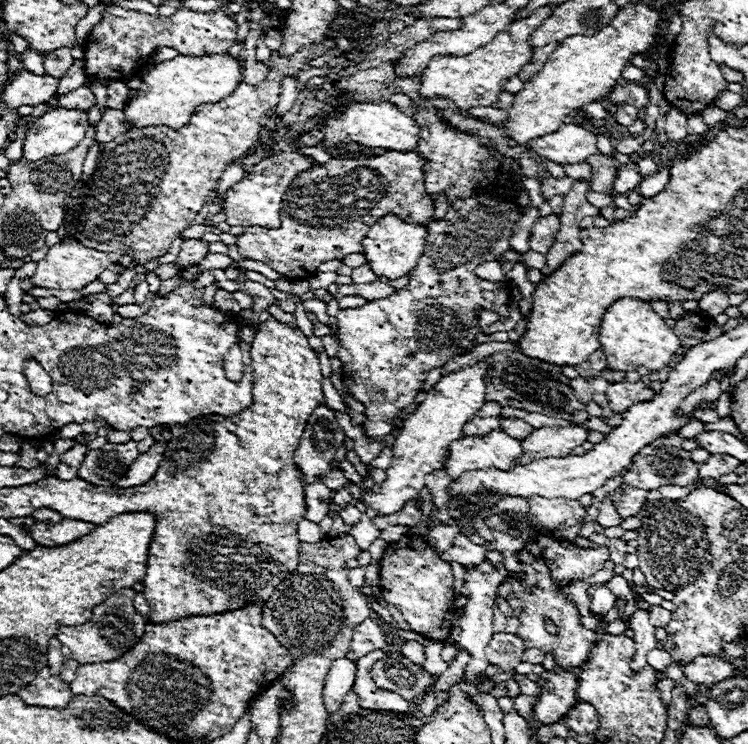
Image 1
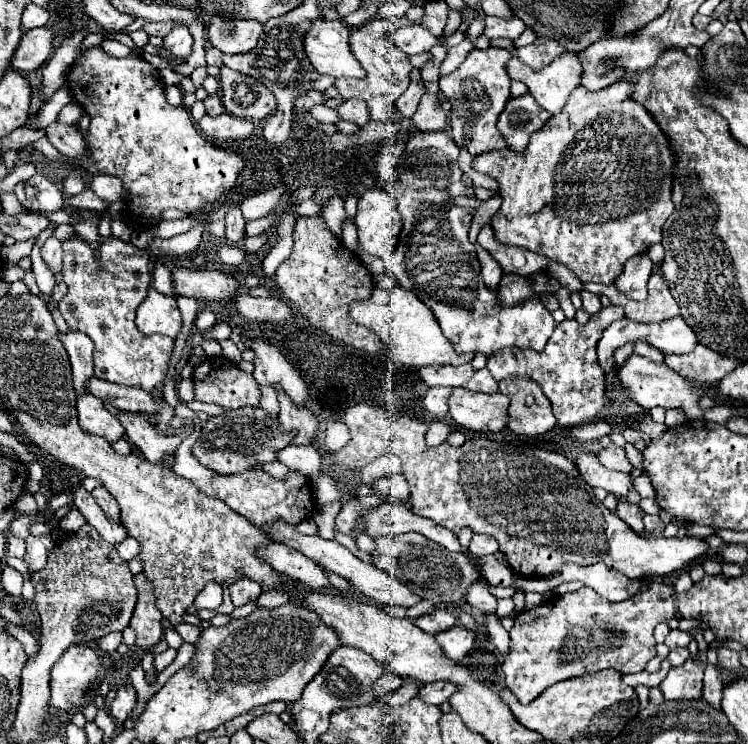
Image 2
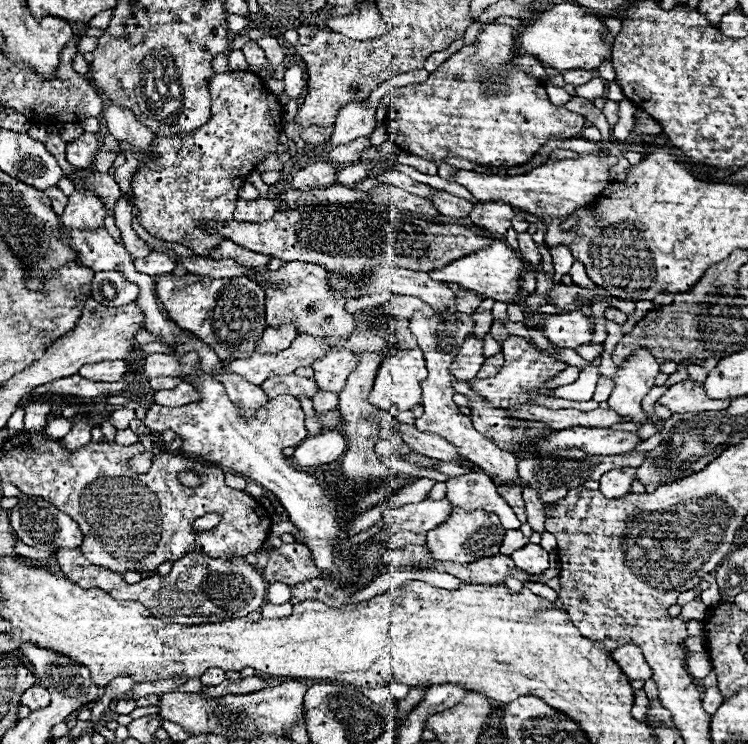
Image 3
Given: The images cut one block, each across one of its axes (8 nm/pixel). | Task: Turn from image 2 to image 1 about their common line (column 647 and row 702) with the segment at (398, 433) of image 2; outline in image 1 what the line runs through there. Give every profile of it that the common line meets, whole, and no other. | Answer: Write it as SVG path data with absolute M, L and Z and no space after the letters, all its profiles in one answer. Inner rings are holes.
M552 672L546 676L544 684L540 686L538 702L534 704L534 720L552 726L560 722L568 710L578 702L576 698L578 678L572 672Z

